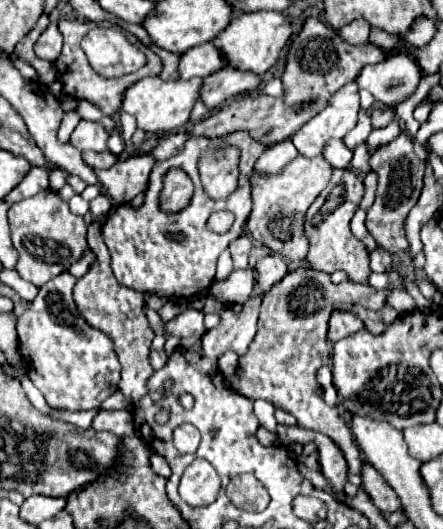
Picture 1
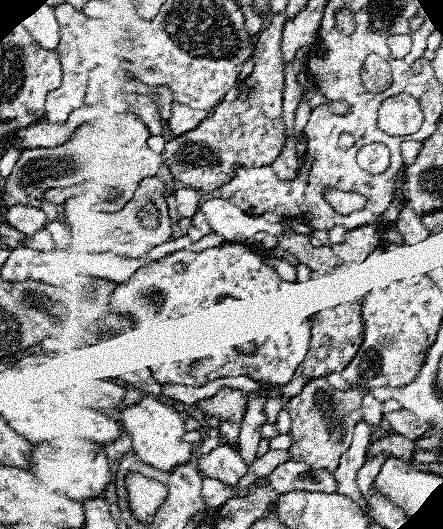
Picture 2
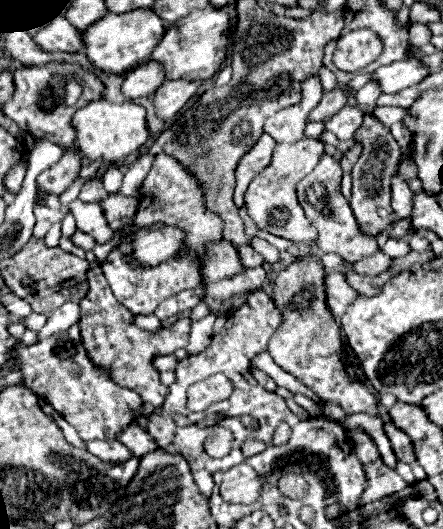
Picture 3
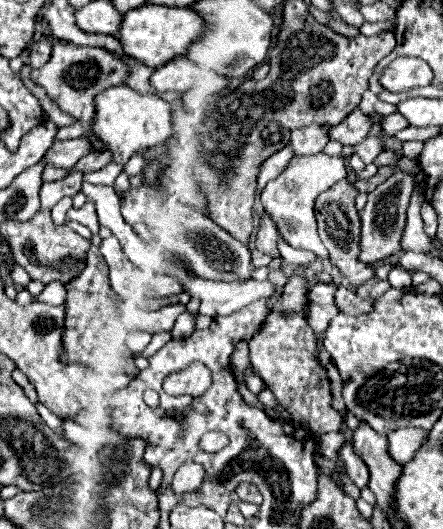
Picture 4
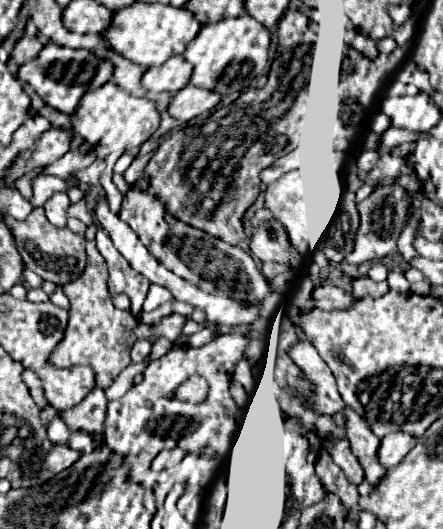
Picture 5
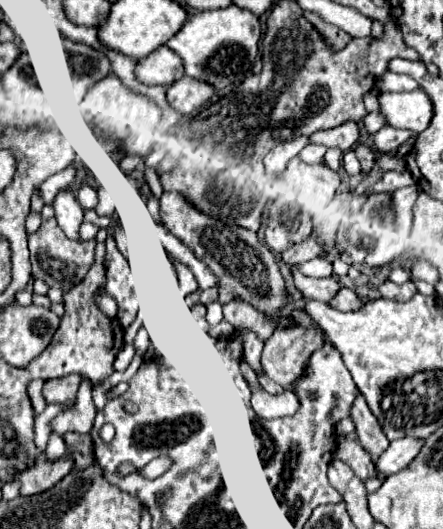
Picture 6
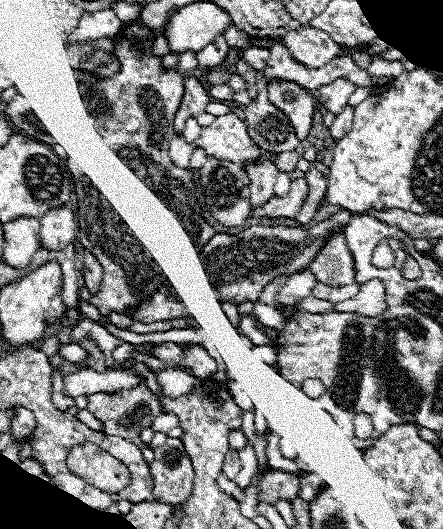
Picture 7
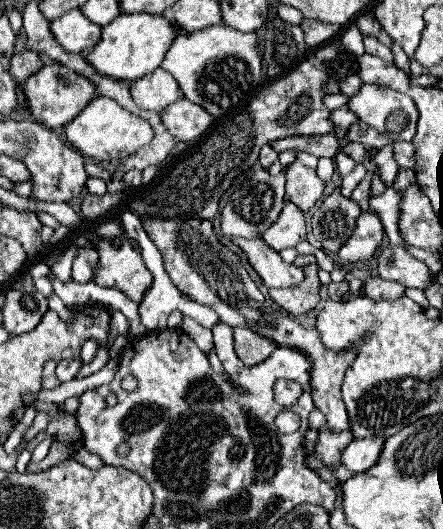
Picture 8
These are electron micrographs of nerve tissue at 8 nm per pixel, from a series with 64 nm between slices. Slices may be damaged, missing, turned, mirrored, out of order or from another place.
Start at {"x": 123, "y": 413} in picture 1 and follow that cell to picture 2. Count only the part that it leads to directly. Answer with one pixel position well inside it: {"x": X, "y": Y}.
{"x": 403, "y": 310}

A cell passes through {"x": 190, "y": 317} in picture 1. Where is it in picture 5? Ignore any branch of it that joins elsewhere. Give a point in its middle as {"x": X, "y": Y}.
{"x": 98, "y": 333}

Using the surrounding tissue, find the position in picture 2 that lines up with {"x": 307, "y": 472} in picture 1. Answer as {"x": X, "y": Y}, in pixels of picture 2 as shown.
{"x": 319, "y": 39}

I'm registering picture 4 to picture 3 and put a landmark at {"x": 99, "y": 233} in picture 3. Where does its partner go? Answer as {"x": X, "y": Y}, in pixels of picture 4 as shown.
{"x": 106, "y": 214}

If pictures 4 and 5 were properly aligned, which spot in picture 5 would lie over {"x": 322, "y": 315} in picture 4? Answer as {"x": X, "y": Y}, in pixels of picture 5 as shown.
{"x": 308, "y": 313}

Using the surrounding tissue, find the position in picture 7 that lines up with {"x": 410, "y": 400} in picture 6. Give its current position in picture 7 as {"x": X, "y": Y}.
{"x": 432, "y": 171}

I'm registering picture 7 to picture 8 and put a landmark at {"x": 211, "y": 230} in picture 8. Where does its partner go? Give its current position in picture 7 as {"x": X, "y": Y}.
{"x": 221, "y": 242}

